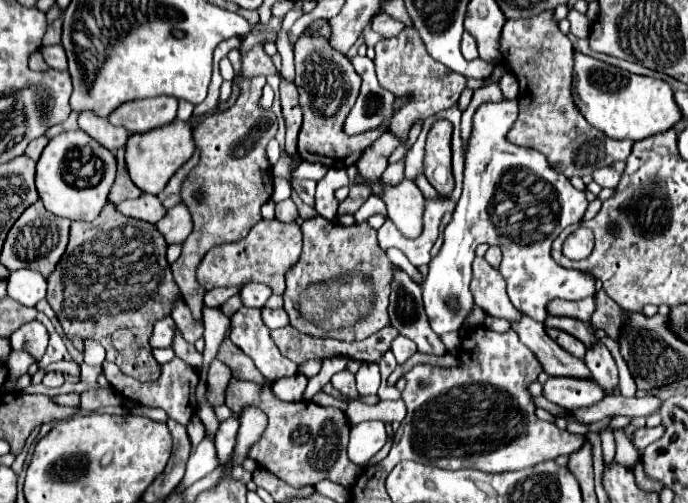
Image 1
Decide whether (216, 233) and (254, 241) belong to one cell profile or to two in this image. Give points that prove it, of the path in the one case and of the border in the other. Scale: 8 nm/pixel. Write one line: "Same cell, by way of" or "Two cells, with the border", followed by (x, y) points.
Two cells, with the border (207, 290), (198, 283), (196, 277), (196, 269), (204, 255), (210, 249), (222, 243), (231, 243), (243, 239), (261, 219)

